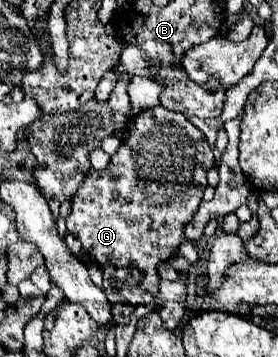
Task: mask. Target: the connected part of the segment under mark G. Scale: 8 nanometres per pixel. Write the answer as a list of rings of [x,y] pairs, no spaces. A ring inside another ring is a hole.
[[[157,105],[131,119],[125,139],[119,151],[111,157],[107,169],[87,171],[83,187],[71,201],[73,209],[67,217],[67,229],[81,241],[85,253],[101,267],[103,291],[111,299],[117,325],[125,325],[129,321],[129,315],[135,305],[149,303],[157,297],[157,265],[161,261],[167,261],[185,241],[183,227],[185,223],[189,223],[191,215],[195,215],[203,199],[203,191],[207,187],[205,173],[211,167],[213,155],[209,143],[205,141],[205,135],[195,125],[191,125],[185,115],[179,117],[179,113],[171,113],[169,109]]]

